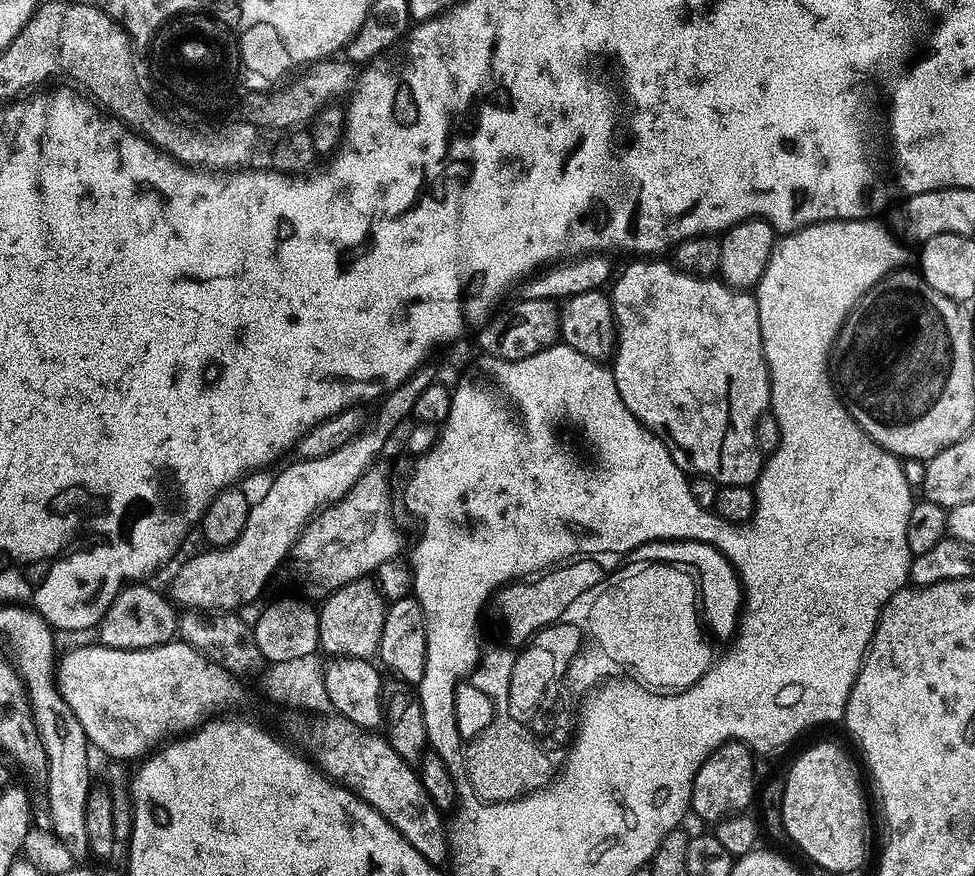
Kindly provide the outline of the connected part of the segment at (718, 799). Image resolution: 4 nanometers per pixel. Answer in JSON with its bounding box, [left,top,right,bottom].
[691,742,758,822]

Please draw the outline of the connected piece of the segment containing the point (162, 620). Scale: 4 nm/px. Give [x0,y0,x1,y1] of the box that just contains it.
[98,582,178,648]

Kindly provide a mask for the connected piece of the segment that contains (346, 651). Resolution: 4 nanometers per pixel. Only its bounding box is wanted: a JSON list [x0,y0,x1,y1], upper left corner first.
[318,578,386,660]

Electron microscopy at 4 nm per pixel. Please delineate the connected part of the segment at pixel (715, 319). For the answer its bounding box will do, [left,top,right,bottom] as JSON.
[610,258,772,486]

